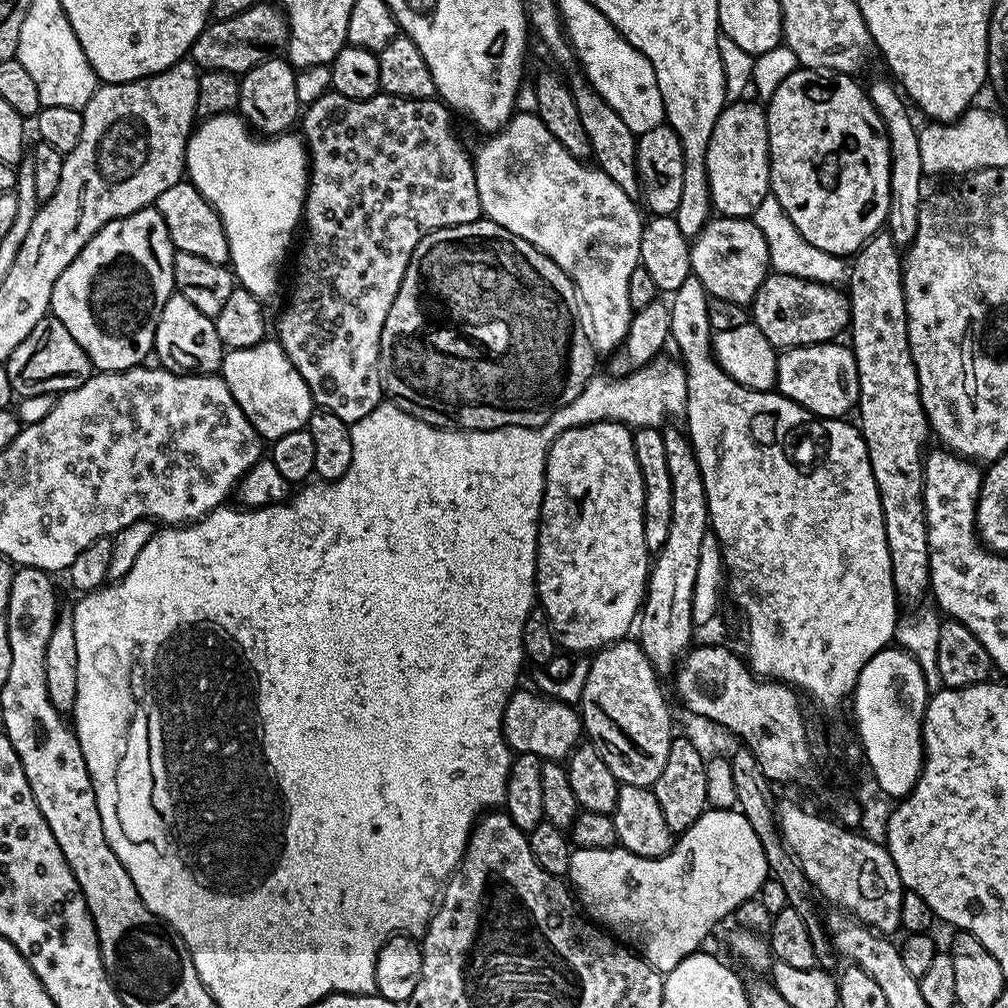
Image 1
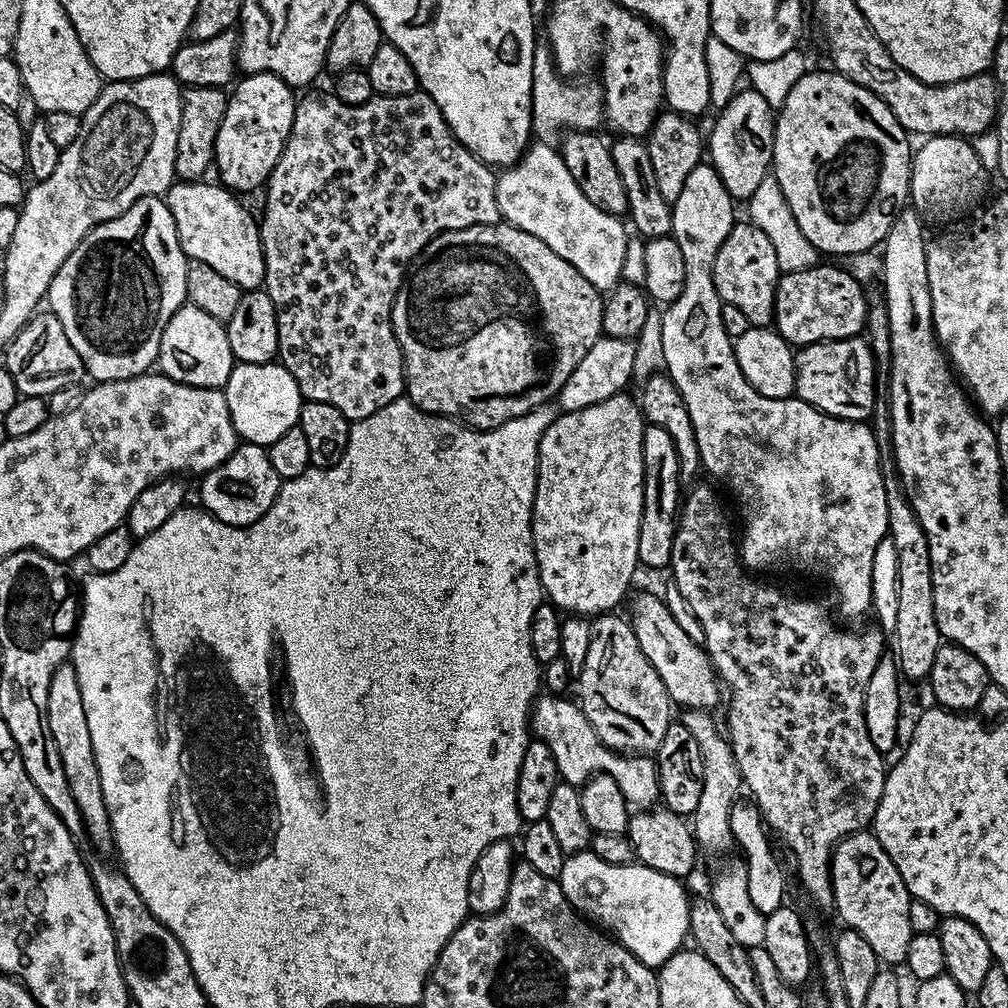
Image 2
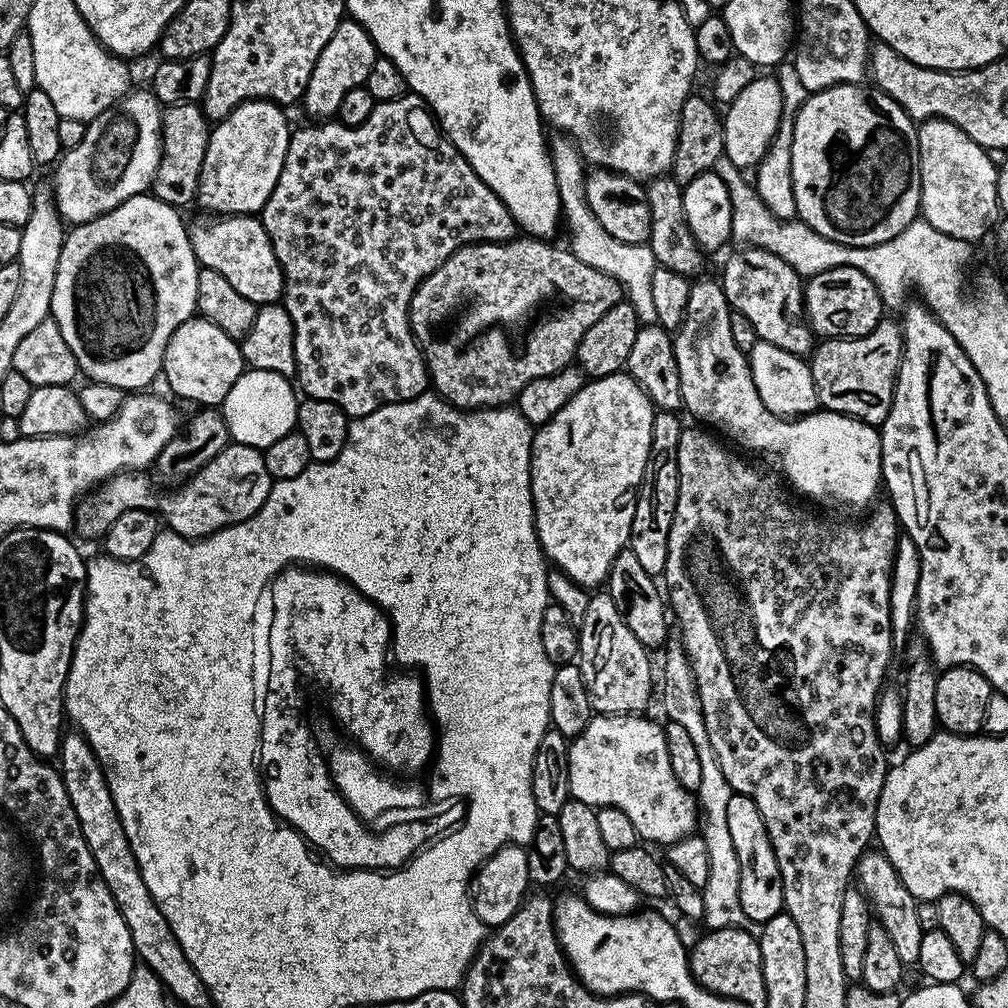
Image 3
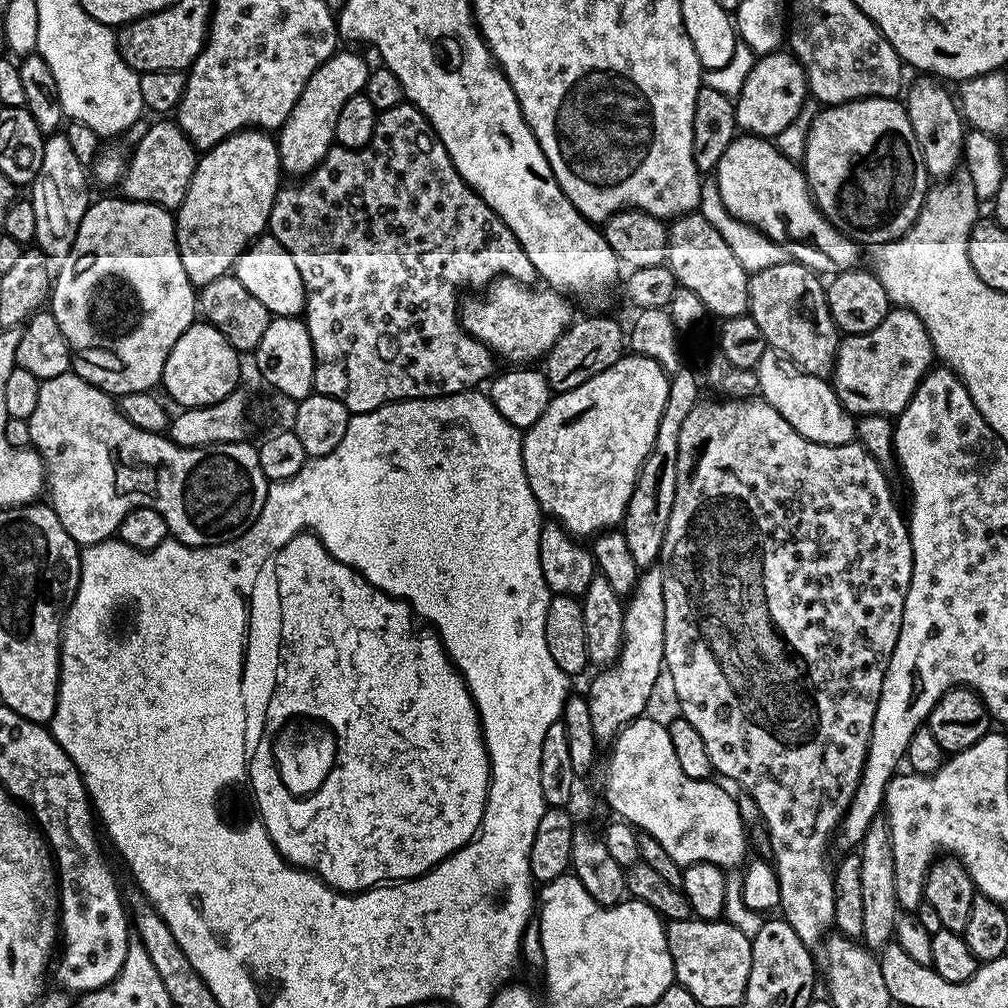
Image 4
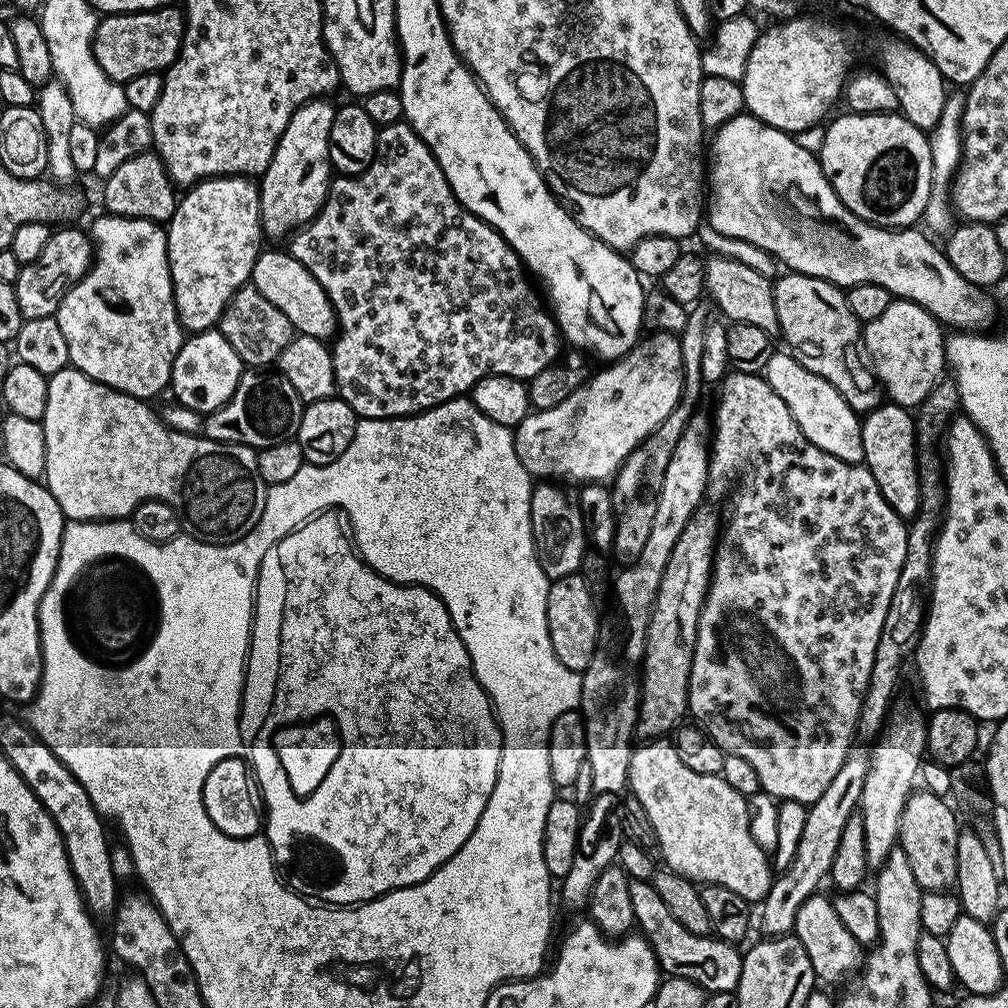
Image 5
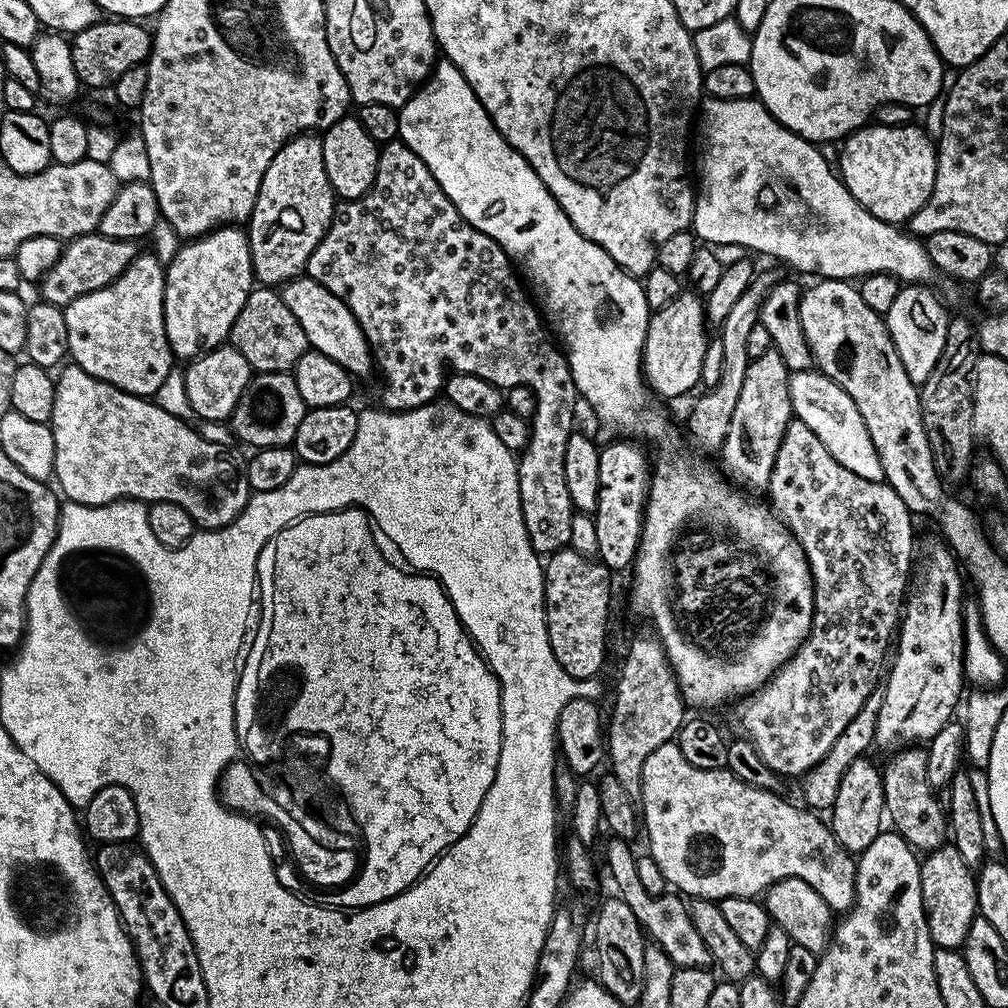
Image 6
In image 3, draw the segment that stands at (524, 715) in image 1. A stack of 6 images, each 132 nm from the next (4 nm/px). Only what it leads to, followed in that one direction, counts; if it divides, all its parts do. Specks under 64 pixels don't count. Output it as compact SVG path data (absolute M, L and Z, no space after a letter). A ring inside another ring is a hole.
M593 715L568 746L568 791L571 799L586 802L592 808L614 806L622 810L634 822L641 841L667 846L697 831L697 797L674 778L664 729L646 717Z

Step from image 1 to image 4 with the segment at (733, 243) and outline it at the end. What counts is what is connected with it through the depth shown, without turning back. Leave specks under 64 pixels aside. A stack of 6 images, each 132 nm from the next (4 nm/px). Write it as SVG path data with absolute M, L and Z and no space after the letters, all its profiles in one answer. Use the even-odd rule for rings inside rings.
M789 262L758 270L748 278L748 312L758 322L762 334L766 334L768 347L790 357L803 372L815 376L831 377L836 366L836 351L840 349L841 333L828 309L828 294L821 277L804 264Z

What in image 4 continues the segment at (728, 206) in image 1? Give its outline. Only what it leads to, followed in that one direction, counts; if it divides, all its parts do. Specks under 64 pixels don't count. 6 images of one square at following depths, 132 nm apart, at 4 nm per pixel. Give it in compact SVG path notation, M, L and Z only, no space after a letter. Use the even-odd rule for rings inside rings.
M791 51L769 52L757 59L750 70L750 78L746 78L740 95L735 97L736 127L754 136L774 138L798 118L798 110L802 110L809 96L808 75Z

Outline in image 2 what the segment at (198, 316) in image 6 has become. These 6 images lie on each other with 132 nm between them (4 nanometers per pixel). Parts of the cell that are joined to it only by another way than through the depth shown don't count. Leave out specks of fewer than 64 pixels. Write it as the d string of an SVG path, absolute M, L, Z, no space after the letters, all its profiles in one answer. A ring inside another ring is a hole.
M250 72L235 81L216 139L214 168L220 171L219 183L236 194L267 185L268 175L284 152L297 103L297 93L274 72Z

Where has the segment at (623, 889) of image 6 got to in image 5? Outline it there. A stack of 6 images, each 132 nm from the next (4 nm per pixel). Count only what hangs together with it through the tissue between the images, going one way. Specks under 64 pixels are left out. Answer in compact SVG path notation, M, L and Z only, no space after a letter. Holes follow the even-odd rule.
M630 879L630 903L634 906L635 927L639 935L648 941L656 961L668 976L686 978L708 994L736 992L739 989L744 957L741 949L736 949L739 947L735 943L721 940L712 934L699 936L686 930L686 926L682 926L682 922L678 922L678 918L666 910L662 898L658 898L649 881Z

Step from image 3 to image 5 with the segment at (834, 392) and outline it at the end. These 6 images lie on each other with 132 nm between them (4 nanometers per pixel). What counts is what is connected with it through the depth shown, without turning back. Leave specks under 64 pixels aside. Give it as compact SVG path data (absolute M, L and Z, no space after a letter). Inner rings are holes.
M892 299L890 306L886 306L886 311L879 318L867 321L863 325L862 348L887 399L891 403L900 404L901 407L909 410L919 409L920 403L930 395L946 372L945 329L940 321L933 318L926 309L909 300Z

